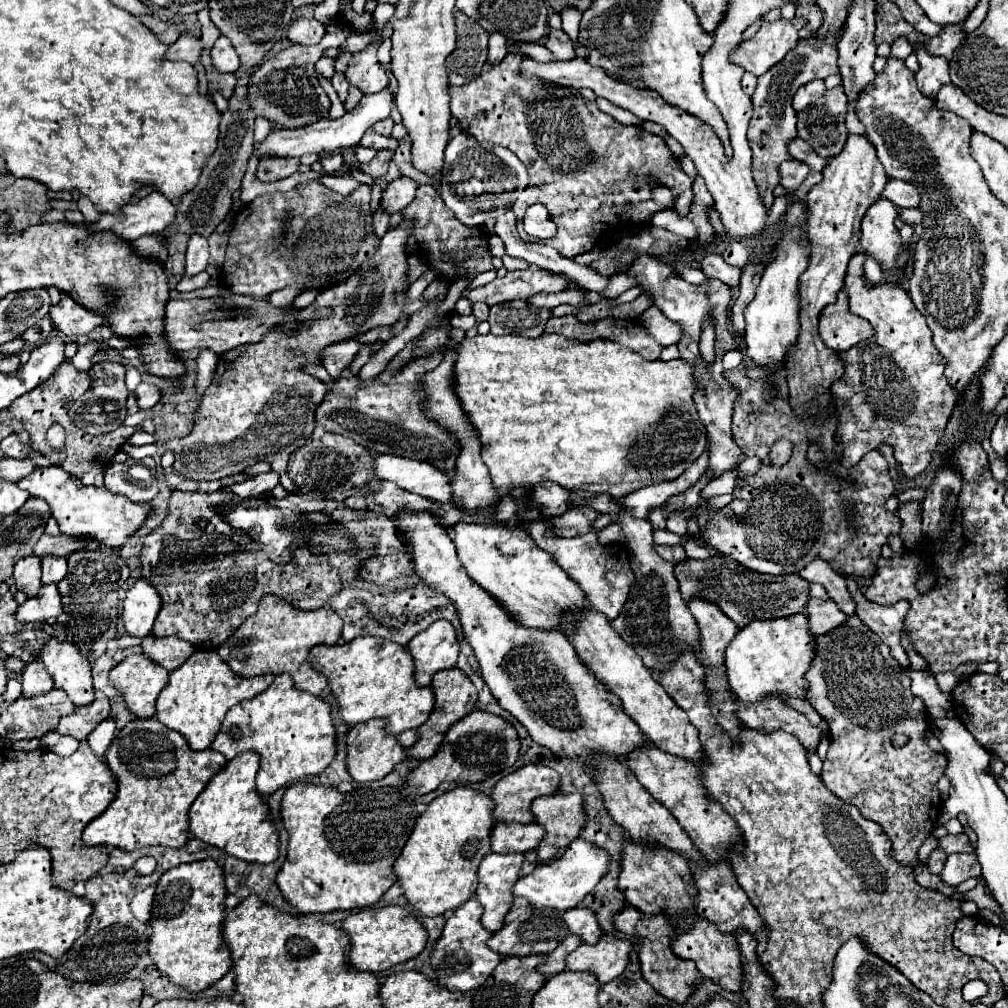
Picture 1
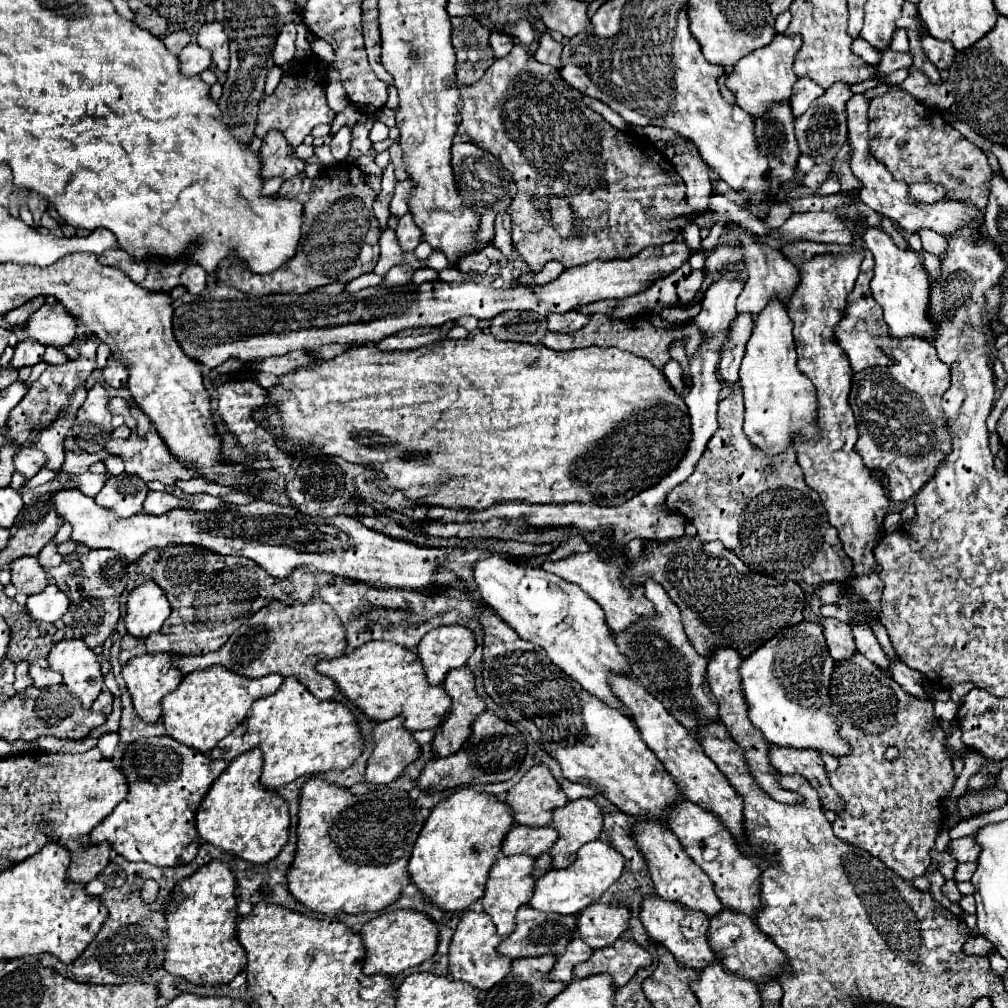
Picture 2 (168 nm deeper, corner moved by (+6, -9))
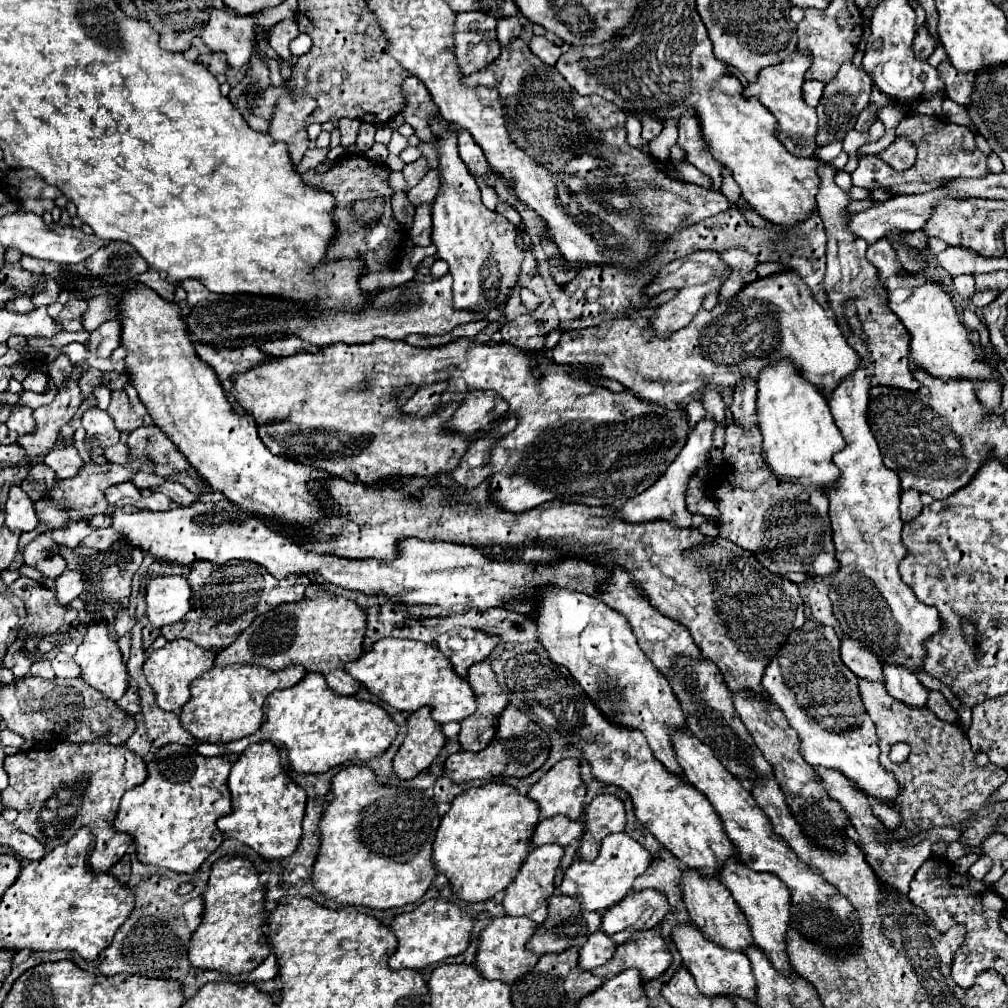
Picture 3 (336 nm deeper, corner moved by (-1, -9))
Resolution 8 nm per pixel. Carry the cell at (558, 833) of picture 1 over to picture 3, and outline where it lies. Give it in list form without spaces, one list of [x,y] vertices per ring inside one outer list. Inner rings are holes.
[[[602,794],[596,796],[582,814],[584,834],[580,838],[578,856],[584,862],[592,862],[598,856],[600,842],[614,832],[624,832],[626,826],[626,812],[624,804],[618,796]]]

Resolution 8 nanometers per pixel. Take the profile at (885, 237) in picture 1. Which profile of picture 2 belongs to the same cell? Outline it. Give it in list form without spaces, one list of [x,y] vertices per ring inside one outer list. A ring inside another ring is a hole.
[[[867,228],[863,232],[865,246],[873,252],[875,258],[875,276],[871,280],[871,292],[877,304],[883,308],[885,322],[889,326],[889,334],[893,338],[923,338],[935,340],[937,324],[931,320],[929,312],[929,290],[931,280],[923,266],[923,258],[913,250],[899,250],[891,238],[877,228]]]

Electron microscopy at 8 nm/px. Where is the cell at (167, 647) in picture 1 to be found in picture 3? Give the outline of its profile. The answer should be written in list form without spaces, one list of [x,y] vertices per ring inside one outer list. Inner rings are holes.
[[[312,584],[306,589],[304,600],[284,604],[284,610],[256,616],[254,622],[228,648],[216,654],[214,666],[256,664],[274,672],[300,664],[308,672],[320,672],[332,692],[340,696],[354,694],[360,684],[342,672],[342,668],[346,662],[352,662],[362,654],[366,614],[356,602],[322,590],[322,587]]]

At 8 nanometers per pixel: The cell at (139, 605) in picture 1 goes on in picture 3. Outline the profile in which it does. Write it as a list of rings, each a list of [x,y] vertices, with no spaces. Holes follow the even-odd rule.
[[[184,576],[154,578],[146,586],[146,618],[154,628],[182,620],[190,610],[190,586]]]

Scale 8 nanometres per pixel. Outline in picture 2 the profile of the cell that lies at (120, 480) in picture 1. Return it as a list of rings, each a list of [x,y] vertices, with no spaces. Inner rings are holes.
[[[113,476],[105,488],[95,496],[95,502],[103,508],[117,510],[121,516],[137,514],[143,510],[143,502],[147,496],[147,484],[137,476]]]

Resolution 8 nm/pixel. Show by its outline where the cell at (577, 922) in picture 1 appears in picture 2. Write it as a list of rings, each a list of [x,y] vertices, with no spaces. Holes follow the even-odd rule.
[[[591,904],[579,916],[579,934],[591,948],[611,946],[629,928],[629,906]]]

